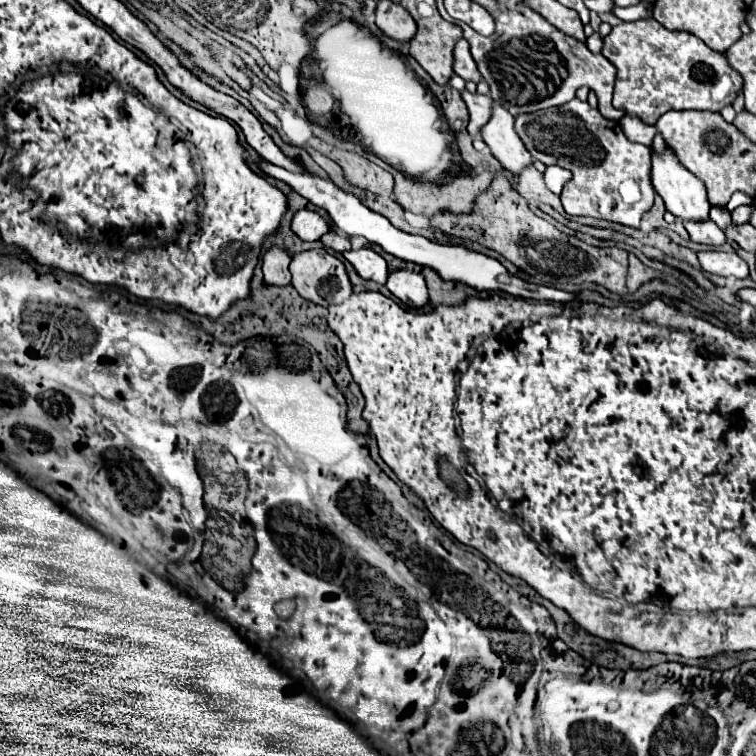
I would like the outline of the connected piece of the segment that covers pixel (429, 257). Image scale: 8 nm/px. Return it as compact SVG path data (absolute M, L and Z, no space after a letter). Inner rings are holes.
M259 161L257 167L265 175L287 183L293 191L297 191L301 197L305 197L315 207L325 209L329 213L329 217L333 219L333 223L345 235L349 235L349 237L353 237L353 235L365 237L369 243L381 245L387 253L391 253L391 255L395 255L395 257L399 257L403 261L411 261L411 263L417 263L417 265L423 265L423 267L431 267L445 281L459 281L459 283L471 285L471 287L475 287L479 291L485 291L485 289L487 291L503 291L503 293L509 293L513 297L521 297L521 299L537 299L537 301L553 301L553 303L569 303L573 299L573 295L567 293L567 291L559 291L559 289L545 287L545 285L533 285L533 283L523 281L517 275L511 275L497 259L491 259L491 257L485 257L481 253L469 251L469 249L465 249L461 245L443 245L443 243L429 241L429 239L425 239L421 235L405 233L405 231L393 227L383 215L373 213L369 207L365 207L353 193L347 193L347 191L339 189L329 179L321 179L321 177L311 175L311 173L293 173L293 171L287 171L283 167L271 165L267 161Z

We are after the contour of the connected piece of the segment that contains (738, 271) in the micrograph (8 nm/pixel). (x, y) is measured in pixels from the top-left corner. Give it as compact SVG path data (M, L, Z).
M701 251L697 253L701 267L707 273L723 275L723 277L737 277L745 279L749 275L747 263L737 253L725 253L725 251Z

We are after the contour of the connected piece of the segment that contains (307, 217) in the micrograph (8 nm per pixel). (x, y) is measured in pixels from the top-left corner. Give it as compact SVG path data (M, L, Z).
M299 209L291 219L291 229L301 241L317 241L329 231L325 219L309 209Z

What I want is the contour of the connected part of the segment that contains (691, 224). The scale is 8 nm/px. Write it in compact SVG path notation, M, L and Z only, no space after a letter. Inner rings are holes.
M683 221L691 241L705 243L705 245L723 245L725 233L713 221Z

